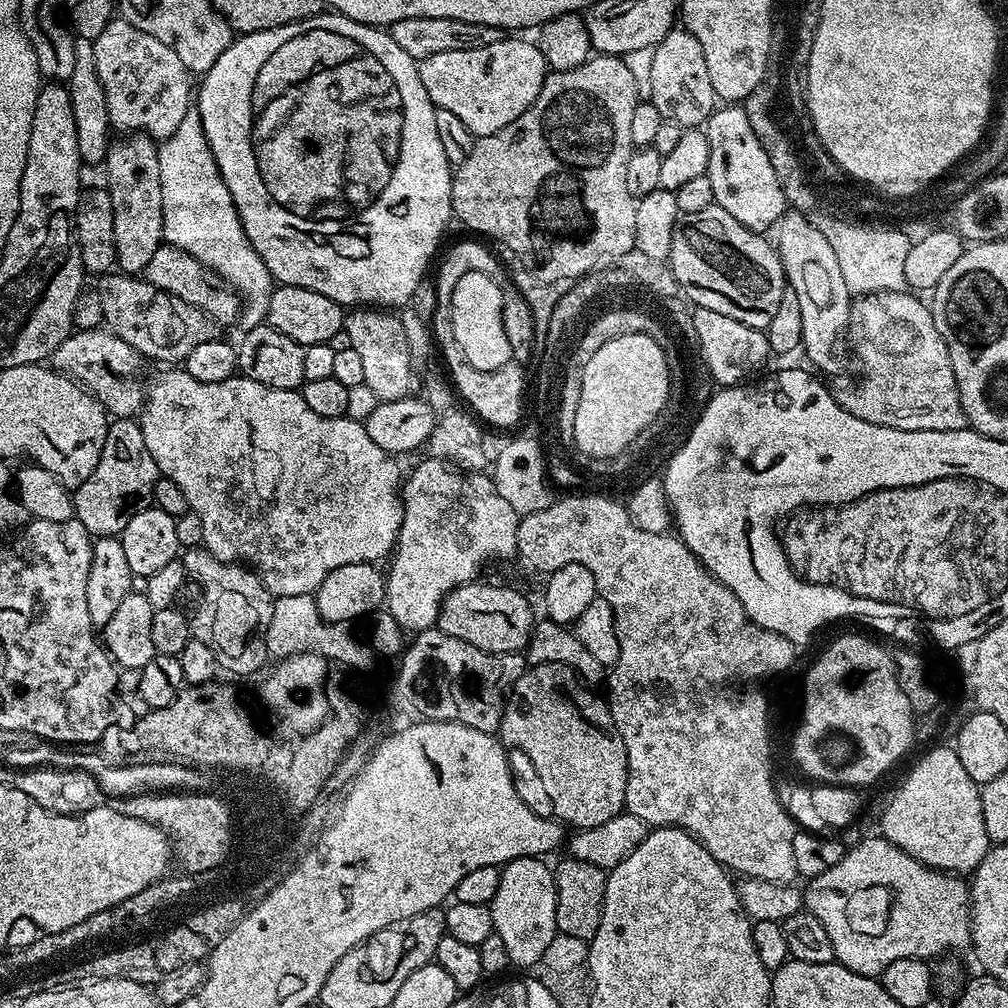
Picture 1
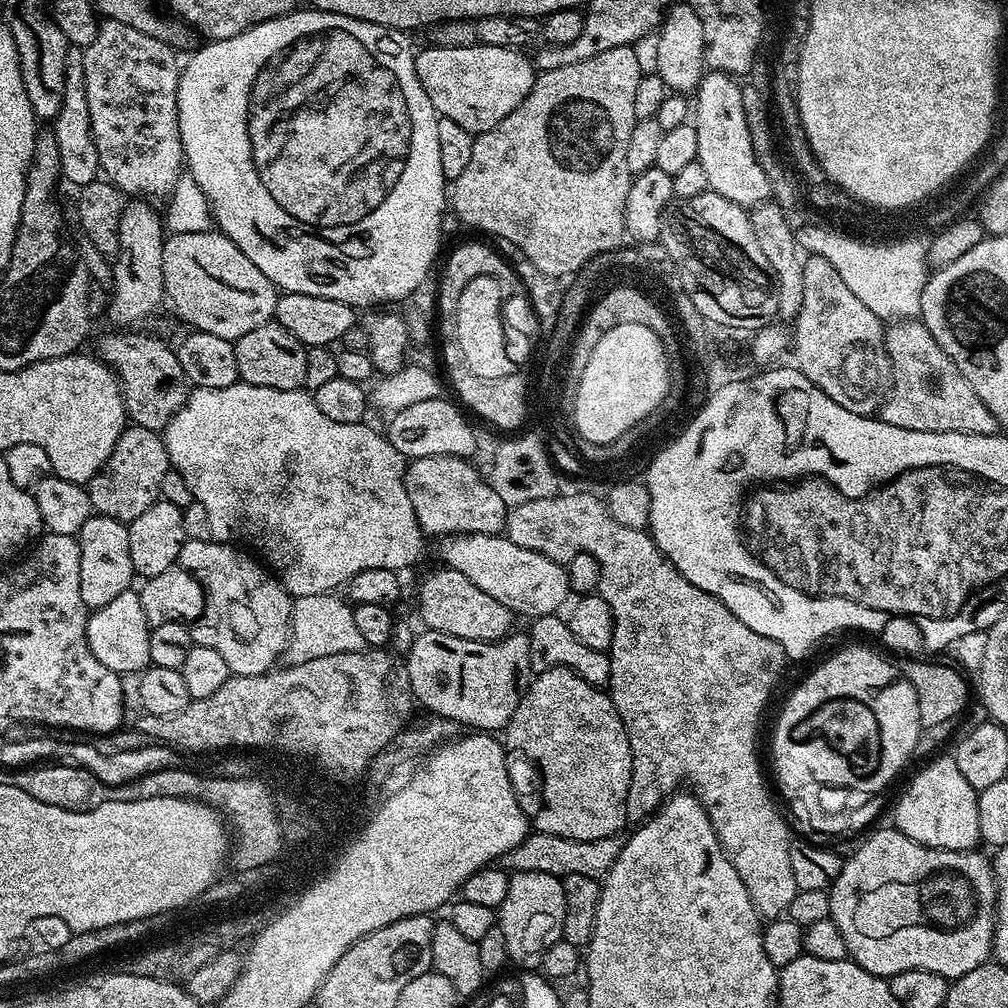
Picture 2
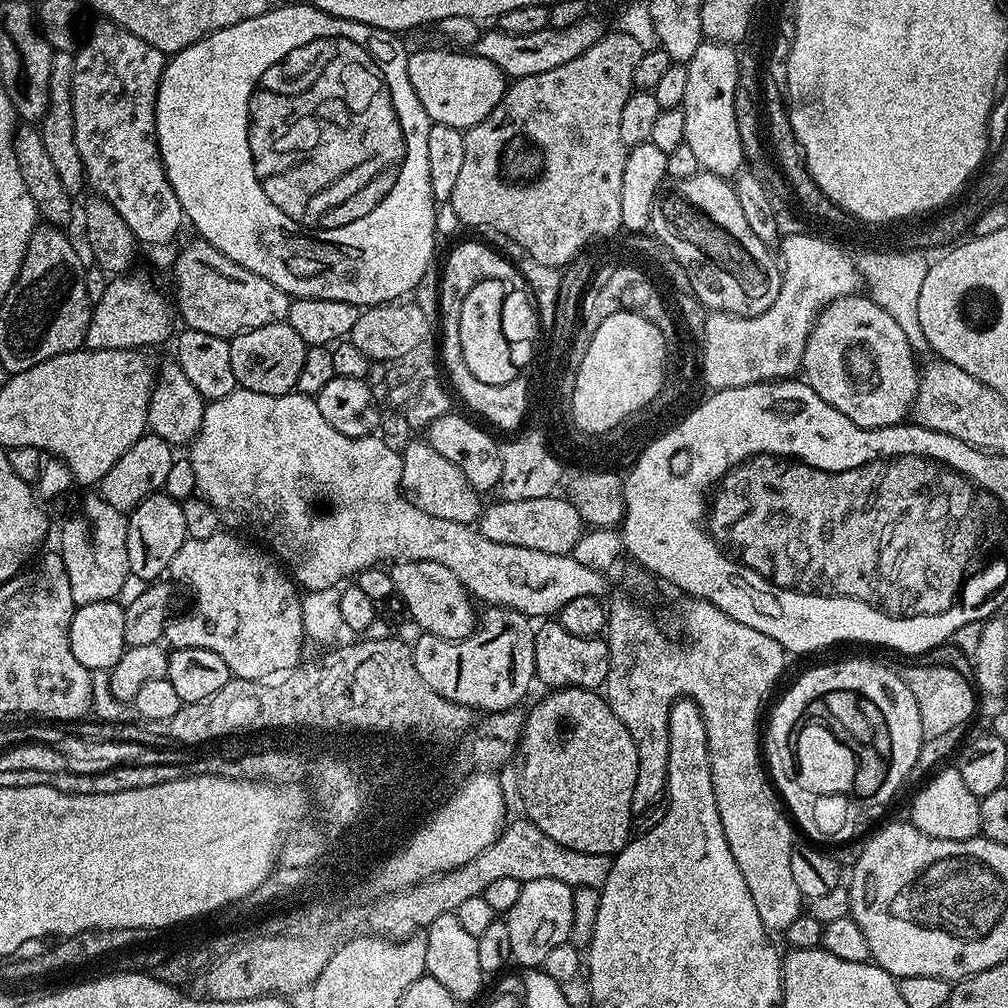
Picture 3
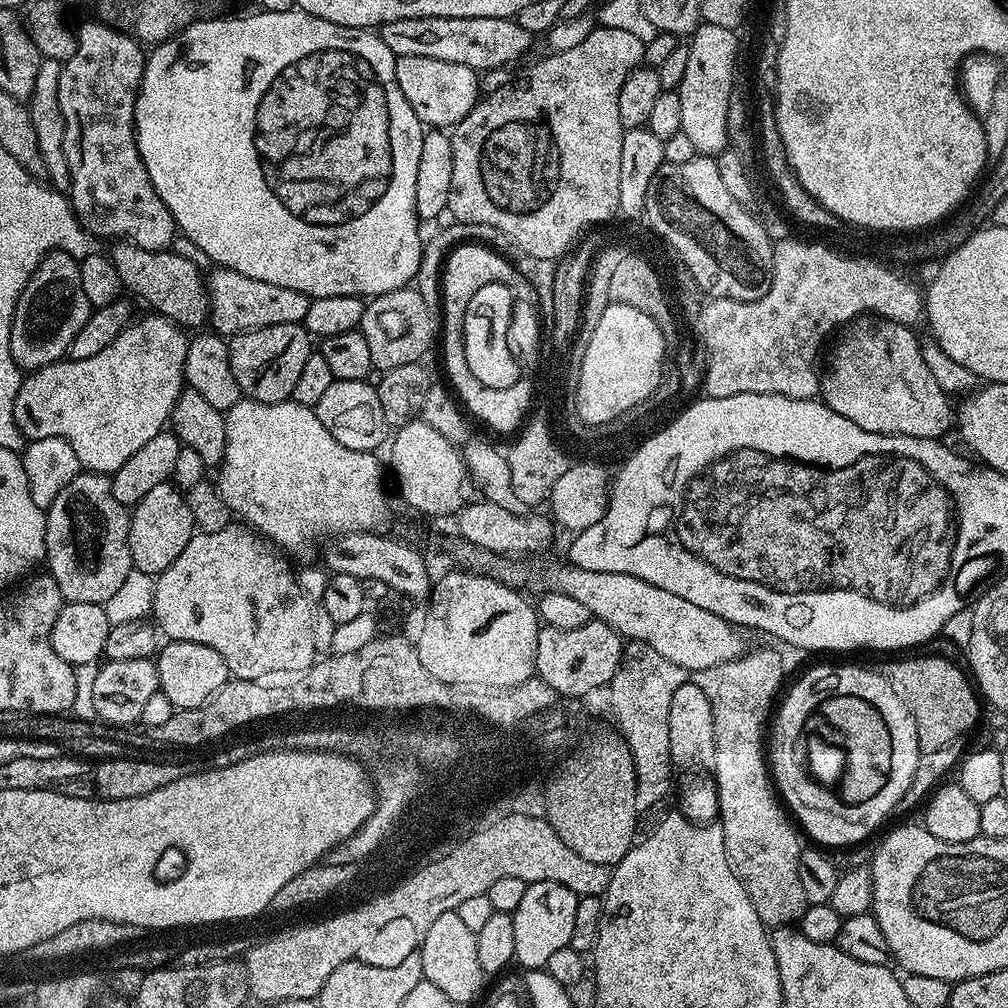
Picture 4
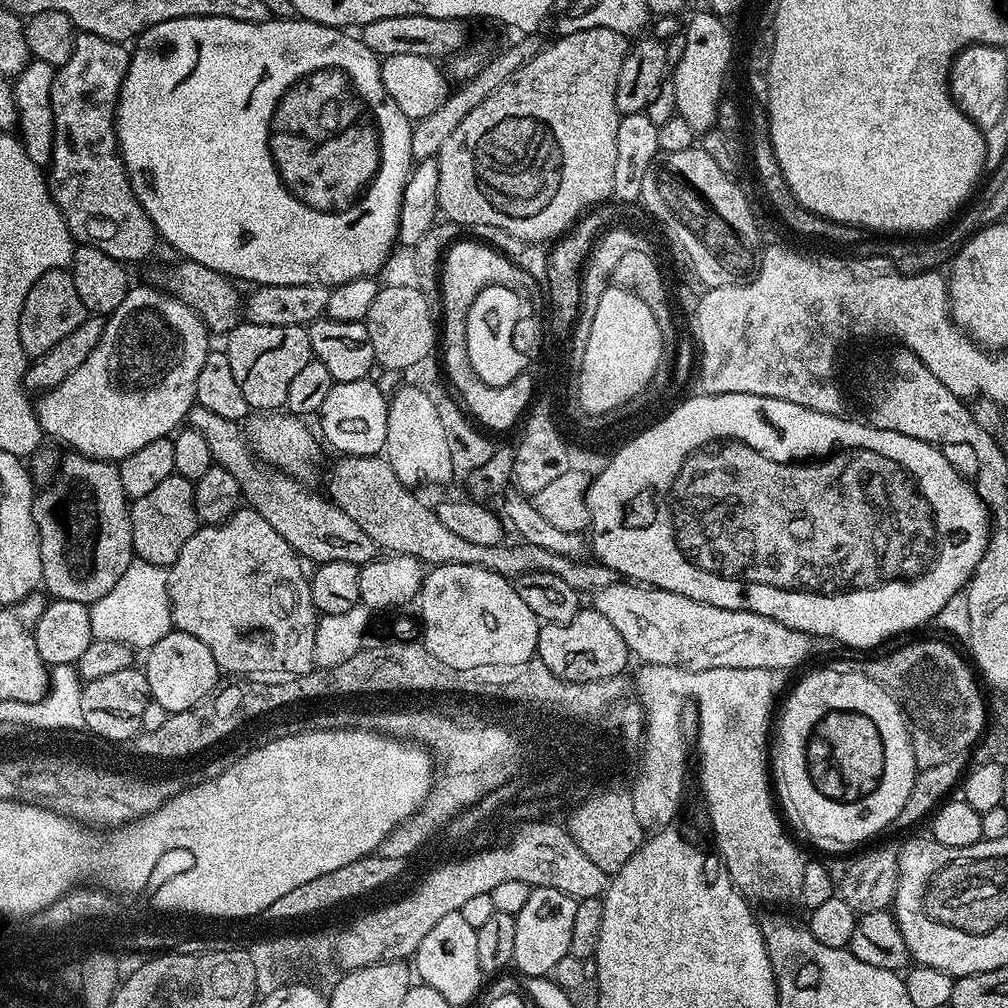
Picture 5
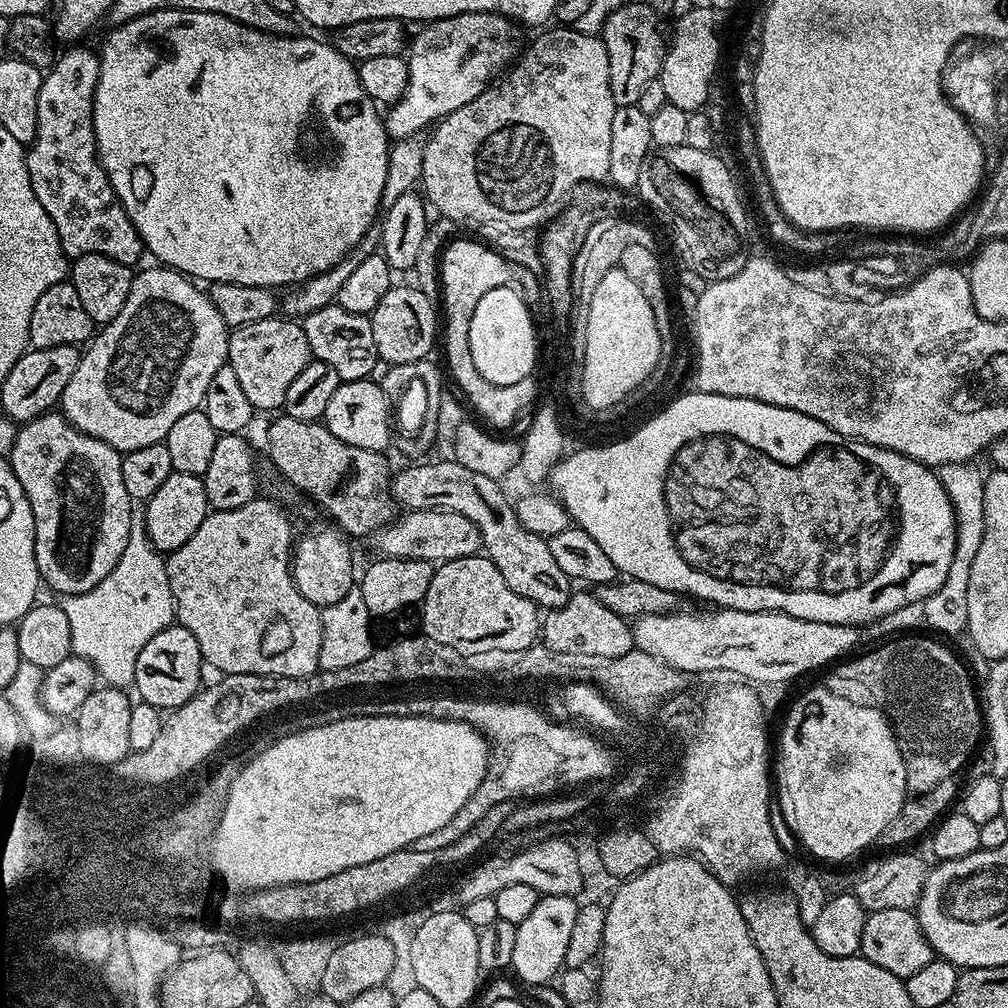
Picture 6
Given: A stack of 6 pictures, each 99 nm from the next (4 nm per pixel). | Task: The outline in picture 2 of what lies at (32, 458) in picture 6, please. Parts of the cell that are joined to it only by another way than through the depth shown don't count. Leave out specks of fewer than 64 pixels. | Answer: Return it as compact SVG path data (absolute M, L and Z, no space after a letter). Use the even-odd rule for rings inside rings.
M92 514L78 533L82 554L82 602L89 610L106 606L118 594L133 587L134 573L130 562L128 524L122 520Z

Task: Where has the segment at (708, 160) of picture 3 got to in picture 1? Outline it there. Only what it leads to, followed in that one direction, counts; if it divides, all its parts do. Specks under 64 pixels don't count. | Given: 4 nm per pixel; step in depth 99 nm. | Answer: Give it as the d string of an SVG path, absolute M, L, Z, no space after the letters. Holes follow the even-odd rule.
M717 107L706 121L706 131L710 142L706 175L710 178L710 187L714 189L714 203L750 231L767 233L786 211L786 201L778 175L774 174L770 159L751 129L750 119L743 107Z

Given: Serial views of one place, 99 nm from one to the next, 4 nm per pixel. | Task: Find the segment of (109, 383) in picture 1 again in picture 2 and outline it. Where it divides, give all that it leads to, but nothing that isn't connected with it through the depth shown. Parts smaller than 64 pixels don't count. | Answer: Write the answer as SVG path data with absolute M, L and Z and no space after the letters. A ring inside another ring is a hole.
M108 330L97 342L94 352L116 373L129 421L146 430L163 433L170 418L174 418L174 414L184 404L190 385L182 374L175 347L156 336L144 334L140 330Z

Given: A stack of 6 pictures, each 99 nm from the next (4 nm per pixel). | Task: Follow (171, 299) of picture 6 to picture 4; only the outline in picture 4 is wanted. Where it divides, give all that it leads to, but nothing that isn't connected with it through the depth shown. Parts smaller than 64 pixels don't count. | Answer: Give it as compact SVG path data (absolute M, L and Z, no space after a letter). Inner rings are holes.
M147 315L140 321L137 319L129 323L120 331L118 338L114 338L106 350L98 350L94 358L65 358L29 371L21 379L18 398L14 398L14 422L22 435L29 441L40 438L65 439L77 454L81 469L111 474L118 471L126 458L142 450L142 446L146 446L154 434L165 431L172 419L174 406L186 387L184 363L189 337L185 329L166 317Z

